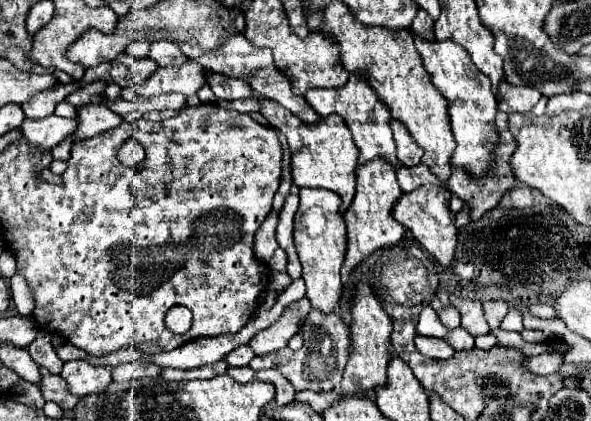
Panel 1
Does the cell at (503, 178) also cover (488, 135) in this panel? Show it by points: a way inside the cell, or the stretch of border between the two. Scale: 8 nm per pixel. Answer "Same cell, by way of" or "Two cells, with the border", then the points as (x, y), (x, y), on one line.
Two cells, with the border (482, 177), (489, 174), (489, 169), (492, 168), (493, 159), (495, 158), (493, 151), (499, 140), (497, 123), (495, 121), (496, 117)

